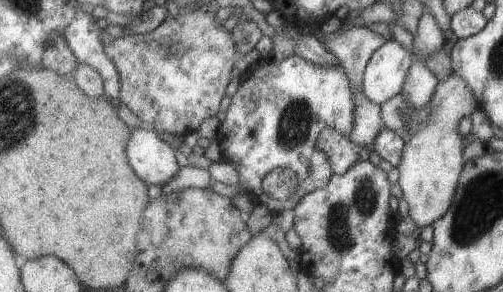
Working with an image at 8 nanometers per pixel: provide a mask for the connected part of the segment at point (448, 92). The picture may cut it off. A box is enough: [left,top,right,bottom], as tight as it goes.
[398,73,479,229]

